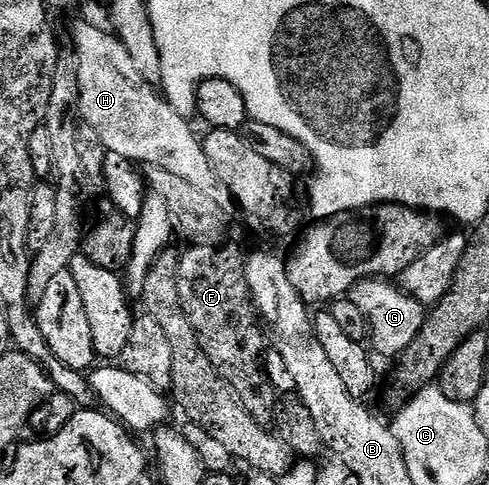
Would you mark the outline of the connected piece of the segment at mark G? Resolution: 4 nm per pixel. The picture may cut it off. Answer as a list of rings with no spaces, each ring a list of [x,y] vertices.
[[[388,279],[360,281],[353,289],[348,290],[346,297],[361,309],[362,315],[366,315],[370,349],[377,358],[399,358],[406,351],[406,347],[410,347],[410,343],[418,339],[426,320],[426,307],[404,292],[399,284]]]

